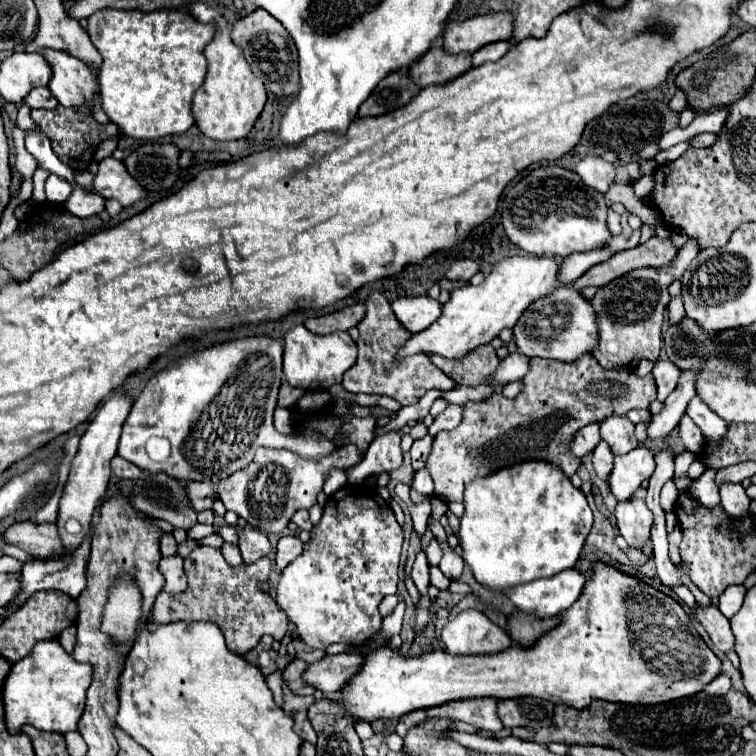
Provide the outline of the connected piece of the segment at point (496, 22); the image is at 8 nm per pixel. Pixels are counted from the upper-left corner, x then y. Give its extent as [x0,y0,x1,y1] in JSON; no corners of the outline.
[443,12,513,54]

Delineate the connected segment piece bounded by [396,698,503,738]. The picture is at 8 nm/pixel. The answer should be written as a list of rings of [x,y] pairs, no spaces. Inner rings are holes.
[[[471,698],[471,700],[455,700],[437,708],[425,708],[411,712],[403,716],[397,722],[396,733],[405,738],[405,734],[417,726],[421,720],[431,718],[451,718],[451,720],[463,720],[473,724],[477,730],[487,732],[501,732],[503,724],[497,716],[497,700],[495,698]]]

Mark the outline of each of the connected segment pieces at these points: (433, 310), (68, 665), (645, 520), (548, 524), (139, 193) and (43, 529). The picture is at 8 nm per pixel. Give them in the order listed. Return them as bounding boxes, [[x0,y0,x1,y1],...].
[[393,296,441,334],[3,640,91,734],[615,500,653,548],[461,462,593,592],[95,156,147,208],[5,522,65,560]]

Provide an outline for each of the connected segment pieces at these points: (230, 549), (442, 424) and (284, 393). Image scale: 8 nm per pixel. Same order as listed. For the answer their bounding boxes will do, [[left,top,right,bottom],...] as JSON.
[[221,543,242,566],[429,404,463,436],[277,382,305,408]]

